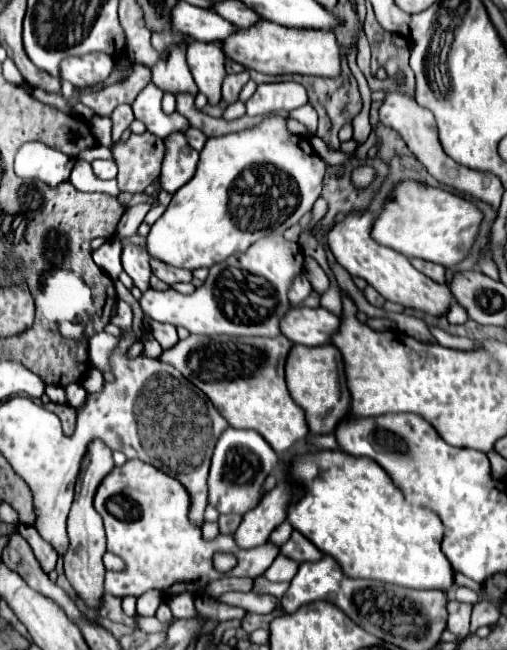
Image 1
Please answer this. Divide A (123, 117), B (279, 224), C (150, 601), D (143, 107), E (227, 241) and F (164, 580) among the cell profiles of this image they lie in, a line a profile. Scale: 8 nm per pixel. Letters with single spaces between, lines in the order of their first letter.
A
B E
C
D
F

